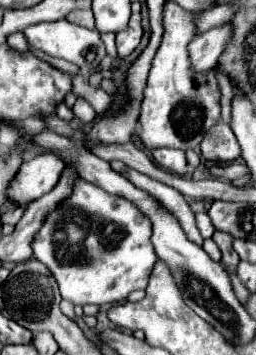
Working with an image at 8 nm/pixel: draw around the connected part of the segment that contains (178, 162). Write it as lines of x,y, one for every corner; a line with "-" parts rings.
153,150
153,160
159,168
171,172
171,174
179,174
179,176
187,176
189,168
187,168
187,158
183,150

